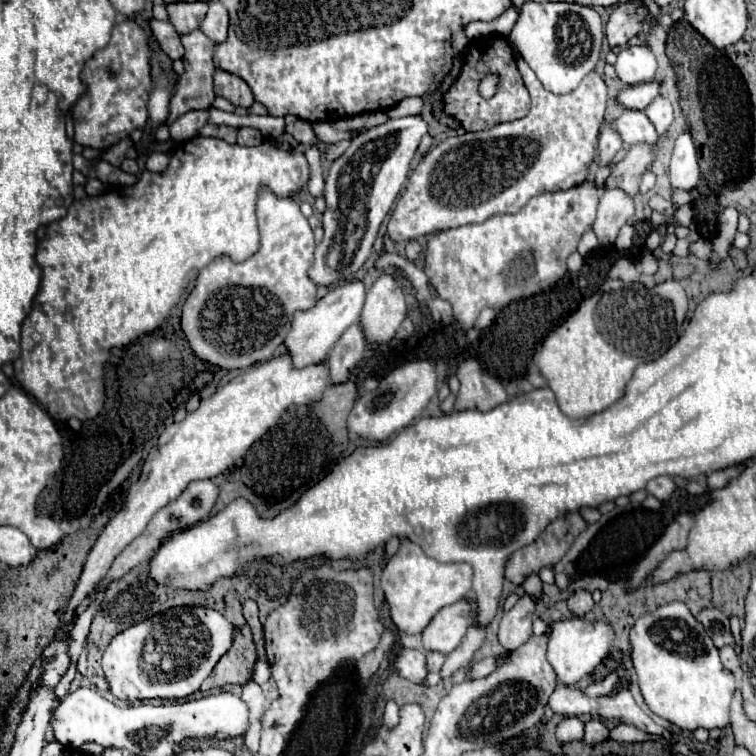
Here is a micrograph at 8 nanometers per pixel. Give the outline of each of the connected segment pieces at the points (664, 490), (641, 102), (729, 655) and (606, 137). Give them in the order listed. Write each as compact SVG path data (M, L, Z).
M657 476L657 478L647 482L645 490L647 490L647 494L655 496L657 500L667 500L673 494L675 484L673 484L673 480L669 476Z
M645 82L637 86L627 86L617 94L617 104L627 110L645 110L645 106L659 96L659 84L657 82Z
M723 646L723 648L721 648L721 662L723 662L723 666L725 666L729 672L737 672L737 670L739 670L739 660L737 660L737 656L735 656L733 646Z
M605 124L605 128L599 134L599 144L597 144L597 152L599 152L599 164L601 166L609 166L613 156L623 148L621 136L613 130L611 124Z

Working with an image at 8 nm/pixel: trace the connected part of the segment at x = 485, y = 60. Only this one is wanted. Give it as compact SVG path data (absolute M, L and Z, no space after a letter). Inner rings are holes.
M489 36L487 38L487 54L485 54L485 40L473 40L467 48L469 50L465 52L465 66L463 66L459 78L455 80L455 84L445 94L445 110L451 116L455 116L457 122L461 122L461 126L467 132L487 130L495 124L523 118L529 112L531 98L529 98L529 92L527 92L527 88L521 80L521 74L515 66L515 58L513 58L513 50L511 50L509 42L501 36ZM487 74L495 74L499 78L497 92L493 98L483 98L477 88L479 82Z

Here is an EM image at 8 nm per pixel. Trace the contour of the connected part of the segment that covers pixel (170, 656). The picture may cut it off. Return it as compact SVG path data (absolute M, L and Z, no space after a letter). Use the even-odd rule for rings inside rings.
M175 606L145 622L133 624L117 634L103 654L103 670L109 682L109 690L119 700L149 700L149 698L185 698L199 690L201 682L211 674L213 666L233 644L233 628L213 608L203 606Z

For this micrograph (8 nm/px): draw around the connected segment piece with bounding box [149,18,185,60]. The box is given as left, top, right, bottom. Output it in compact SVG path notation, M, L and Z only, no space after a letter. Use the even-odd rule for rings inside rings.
M149 20L149 28L155 36L155 40L159 42L161 50L171 58L171 60L177 60L177 58L183 58L183 46L181 46L181 40L179 40L179 34L175 32L173 24L171 22L159 22L159 20Z

